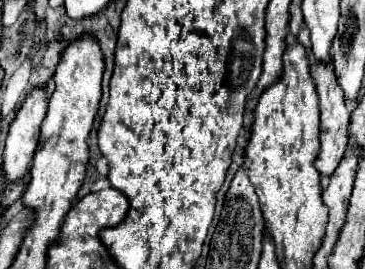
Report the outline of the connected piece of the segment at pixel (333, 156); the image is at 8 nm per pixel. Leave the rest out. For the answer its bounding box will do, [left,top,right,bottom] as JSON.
[311,63,349,177]

